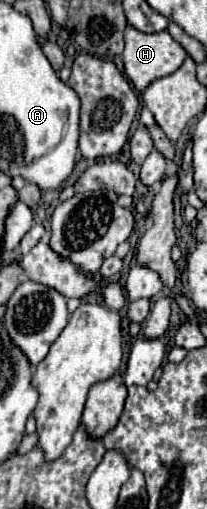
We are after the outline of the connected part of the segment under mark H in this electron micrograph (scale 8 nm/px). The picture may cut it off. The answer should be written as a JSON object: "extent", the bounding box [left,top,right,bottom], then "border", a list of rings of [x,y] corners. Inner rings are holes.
{"extent":[123,26,187,90],"border":[[[127,26],[125,30],[125,50],[123,50],[123,62],[125,62],[125,74],[129,76],[129,80],[133,82],[133,86],[137,90],[143,90],[147,84],[151,84],[153,80],[167,76],[171,72],[175,72],[183,60],[185,60],[187,52],[181,48],[181,44],[177,44],[169,32],[157,32],[157,34],[145,34],[139,32],[133,26]]]}

